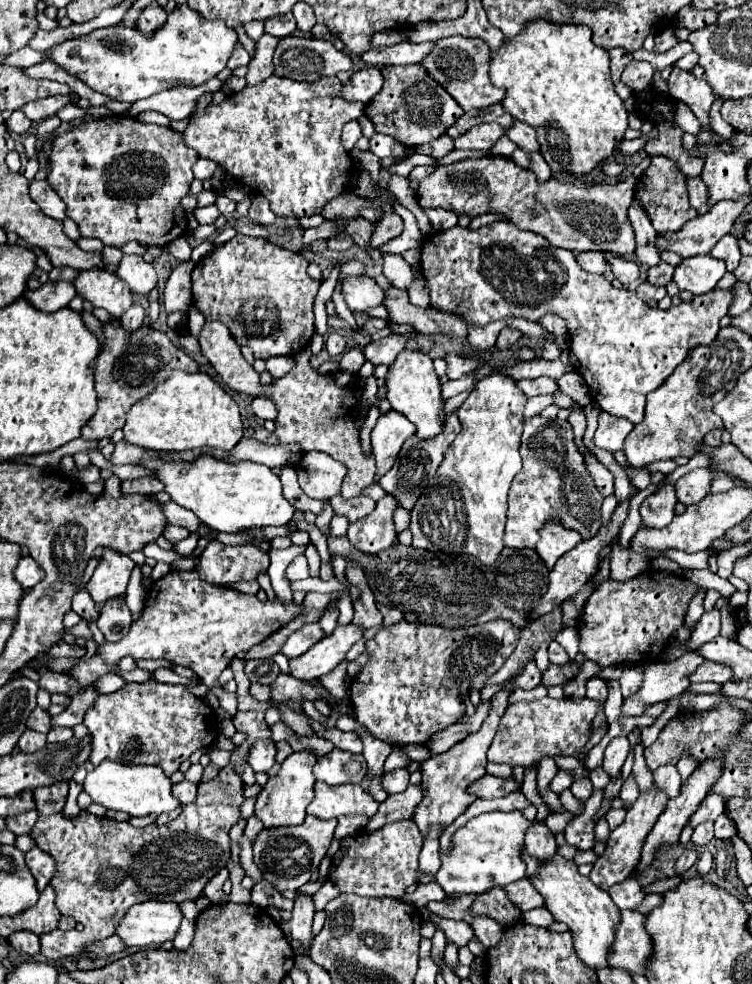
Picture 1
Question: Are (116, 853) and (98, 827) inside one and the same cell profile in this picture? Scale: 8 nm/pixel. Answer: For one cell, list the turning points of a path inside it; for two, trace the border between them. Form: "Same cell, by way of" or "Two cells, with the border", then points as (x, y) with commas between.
Same cell, by way of (99, 833)

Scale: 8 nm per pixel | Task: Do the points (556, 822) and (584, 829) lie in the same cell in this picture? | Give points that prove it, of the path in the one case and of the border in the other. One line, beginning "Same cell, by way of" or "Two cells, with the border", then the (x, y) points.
Two cells, with the border (564, 831), (565, 827), (577, 815)

